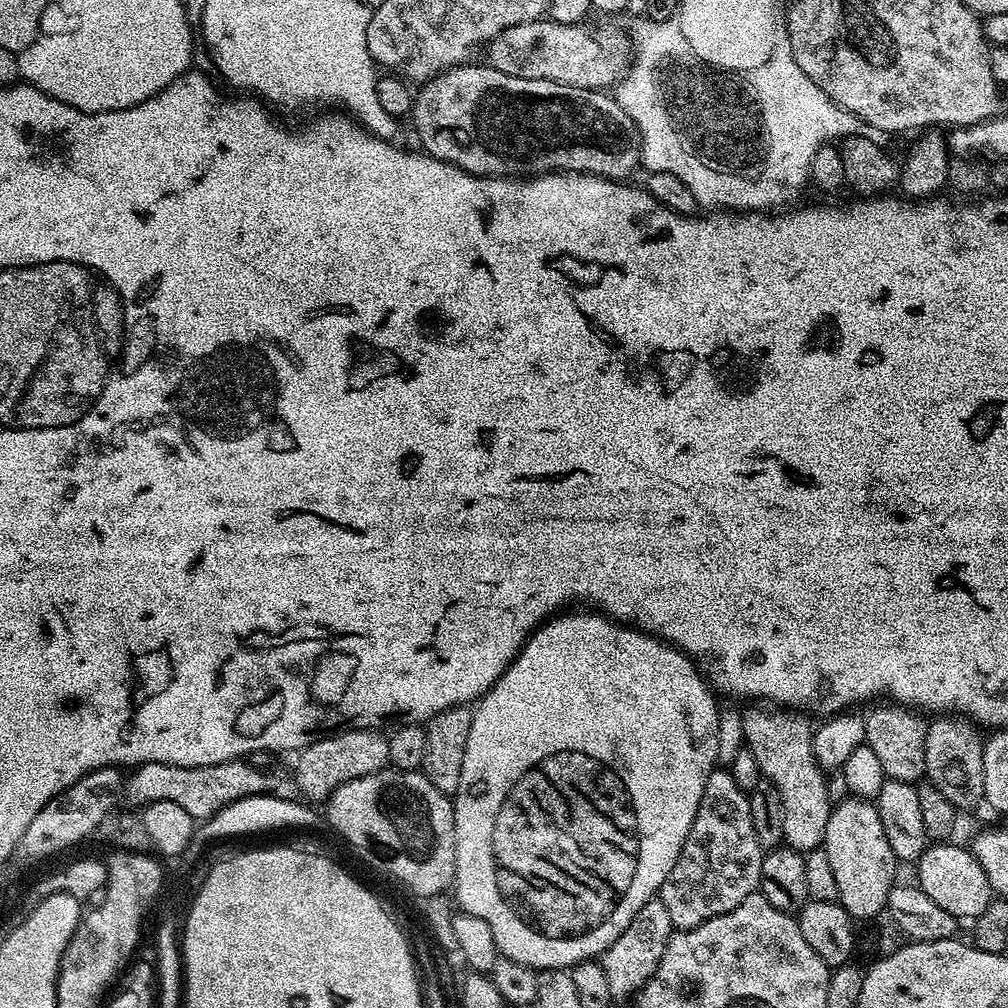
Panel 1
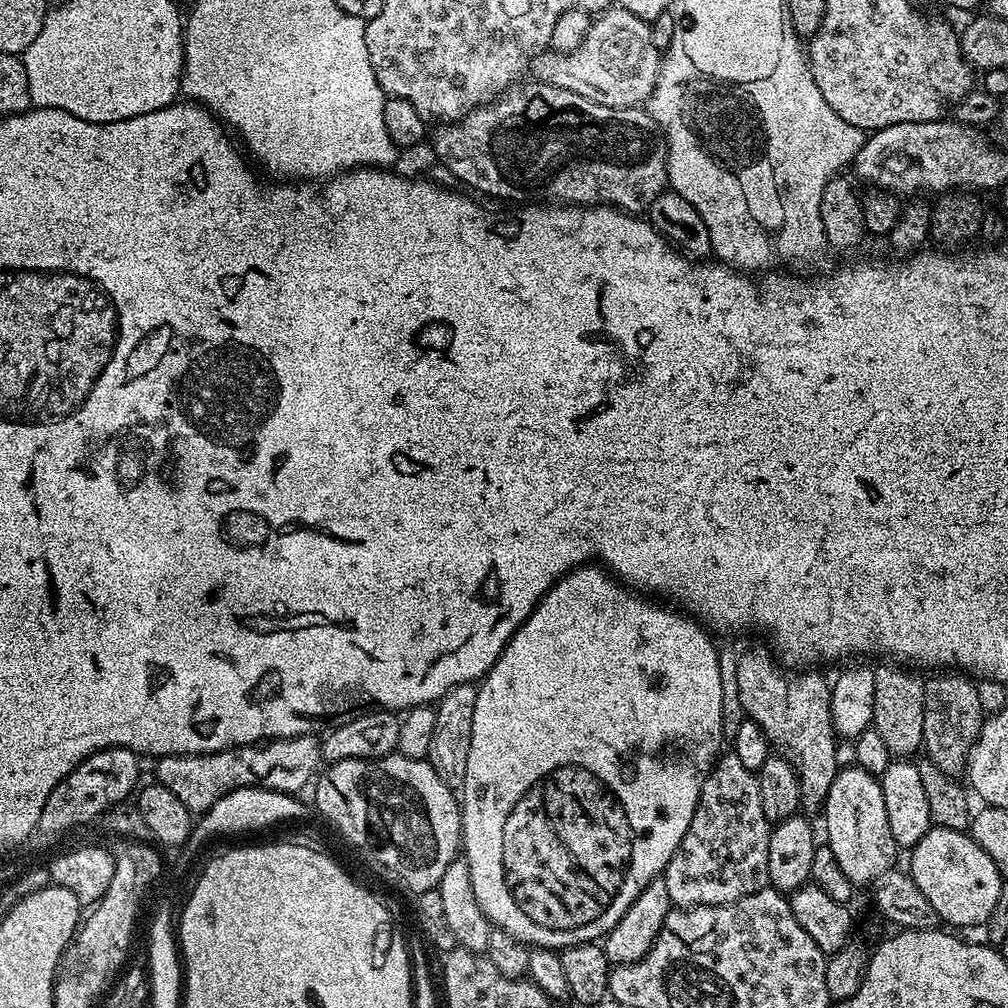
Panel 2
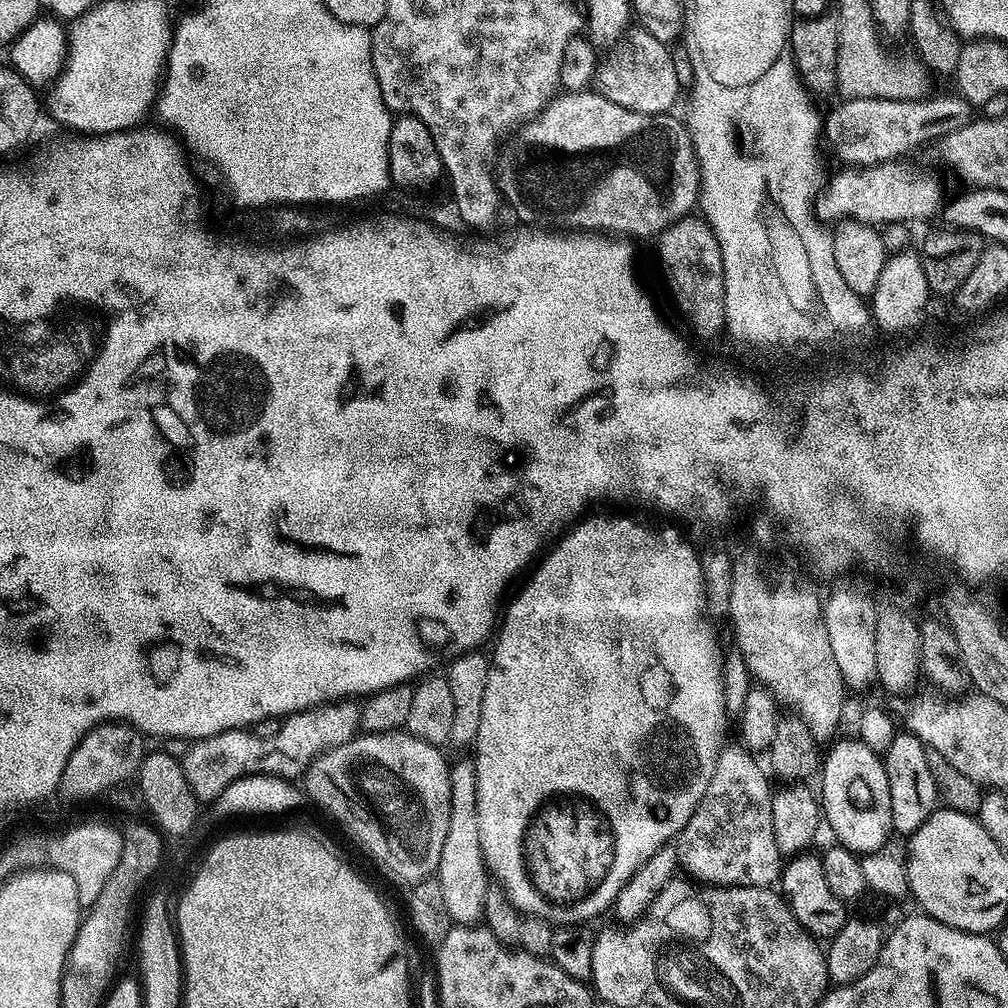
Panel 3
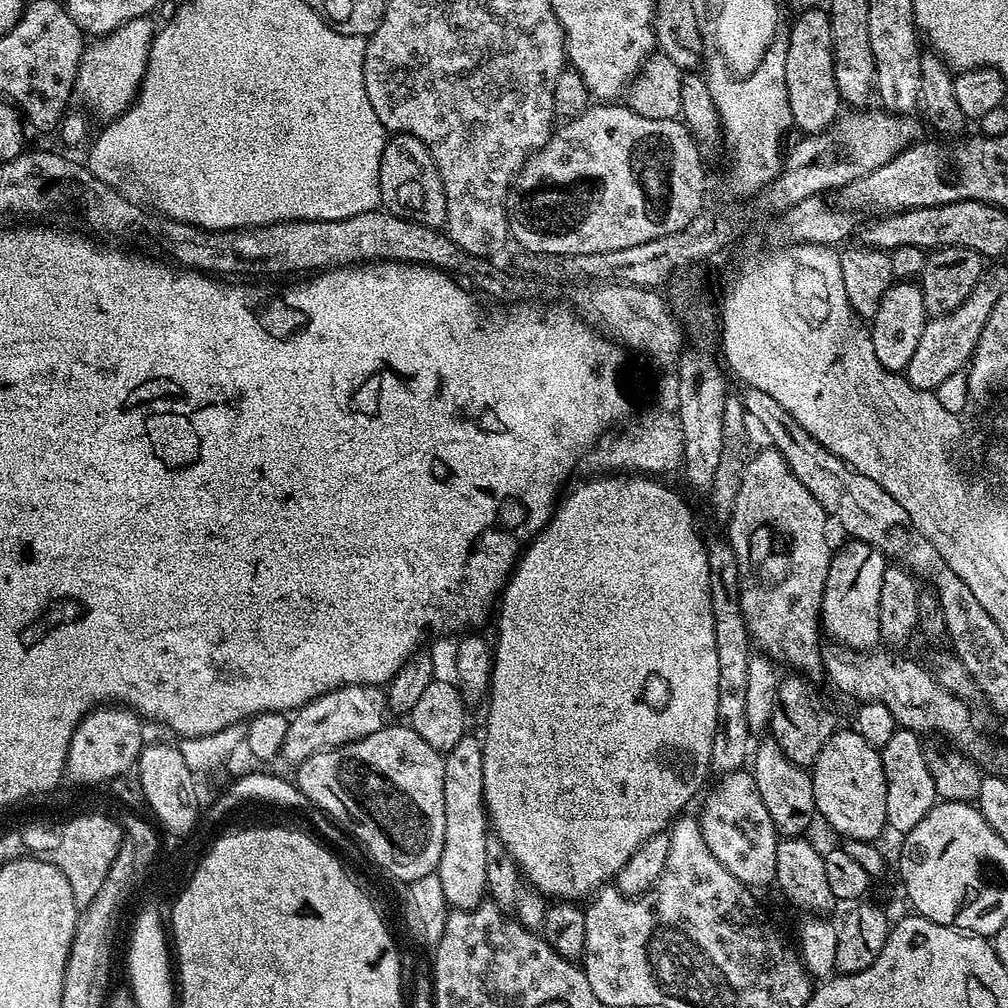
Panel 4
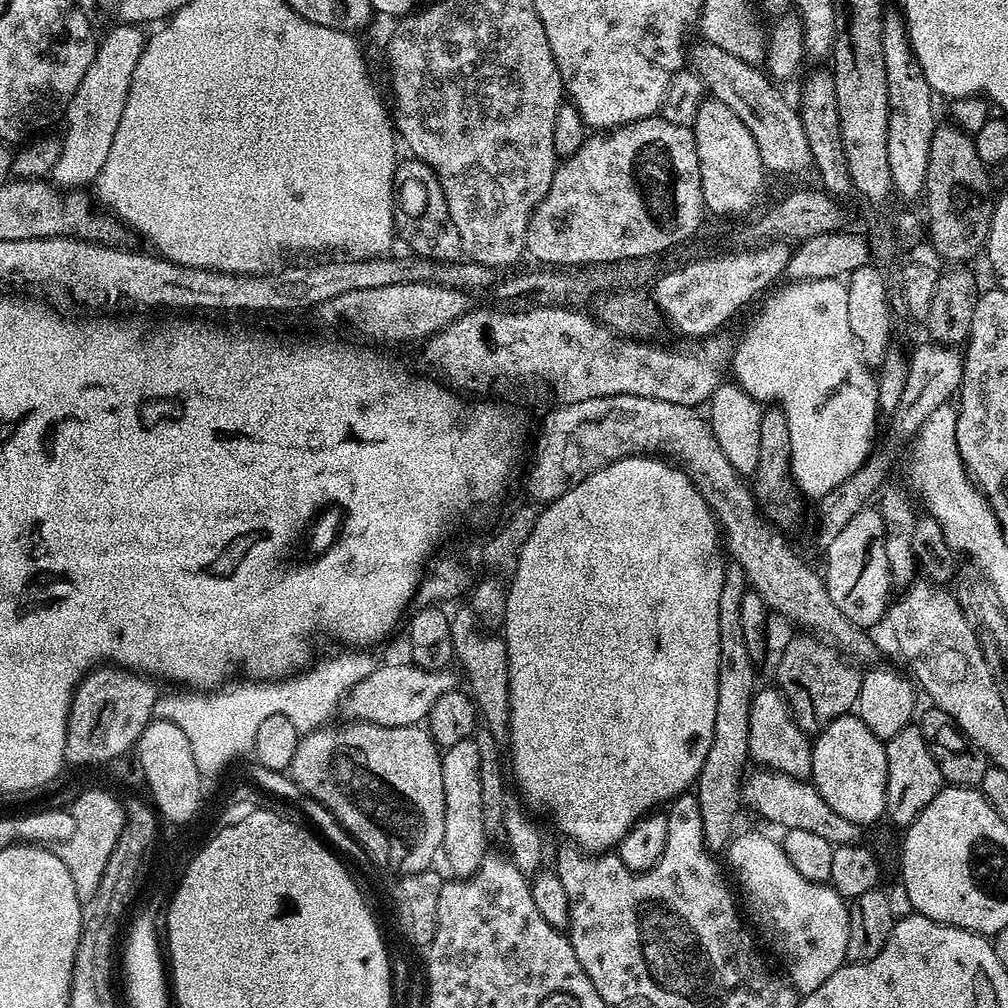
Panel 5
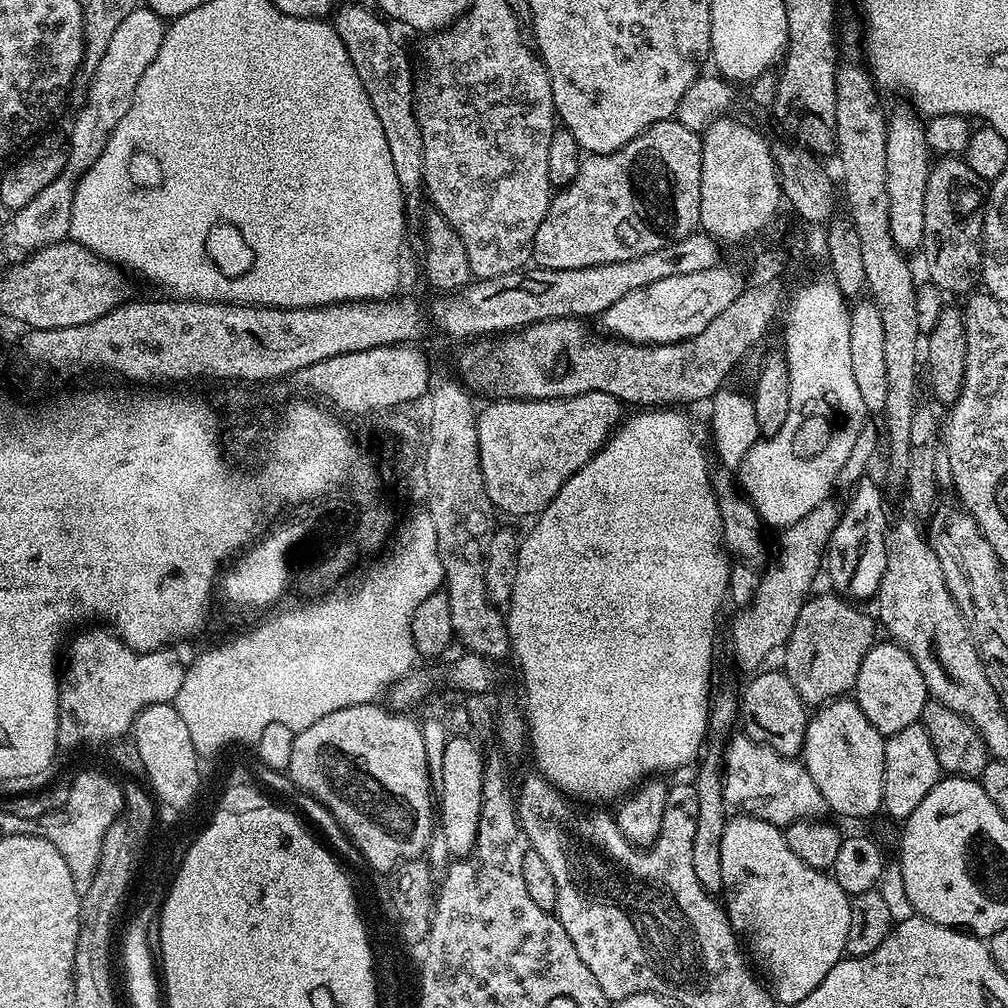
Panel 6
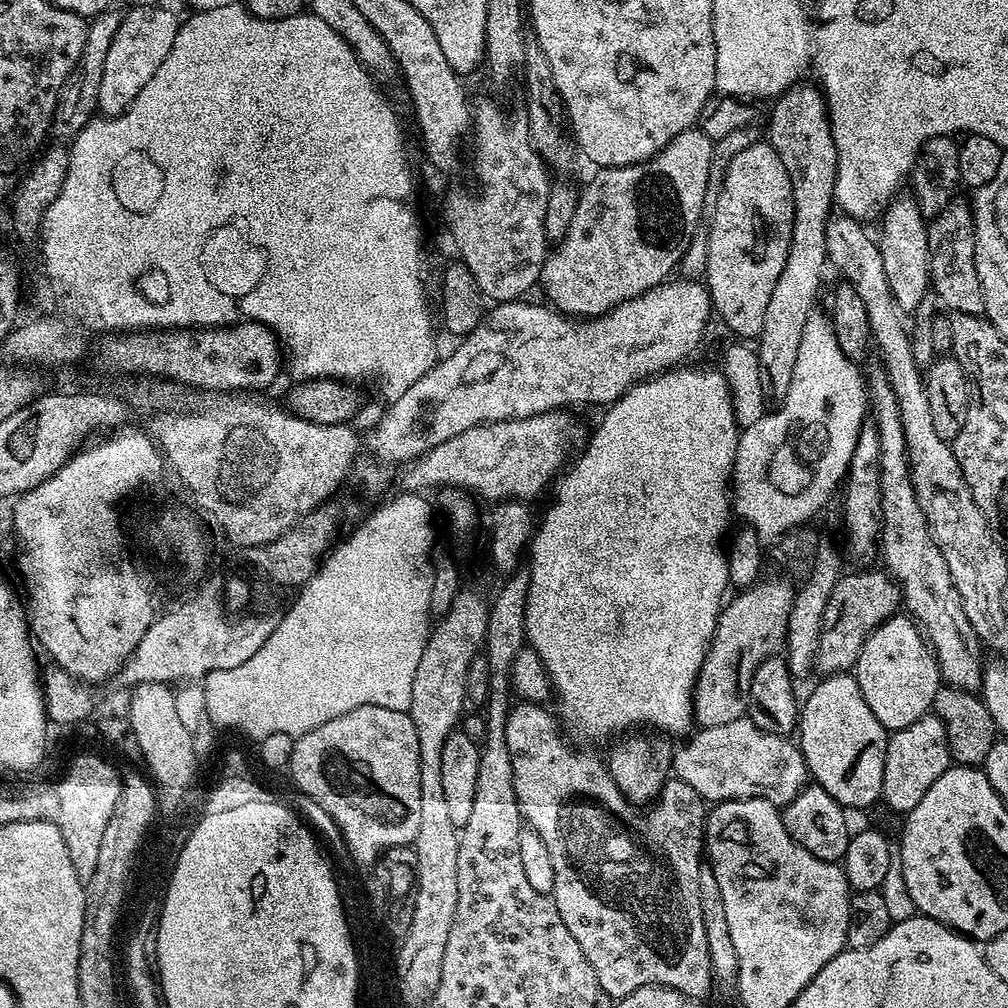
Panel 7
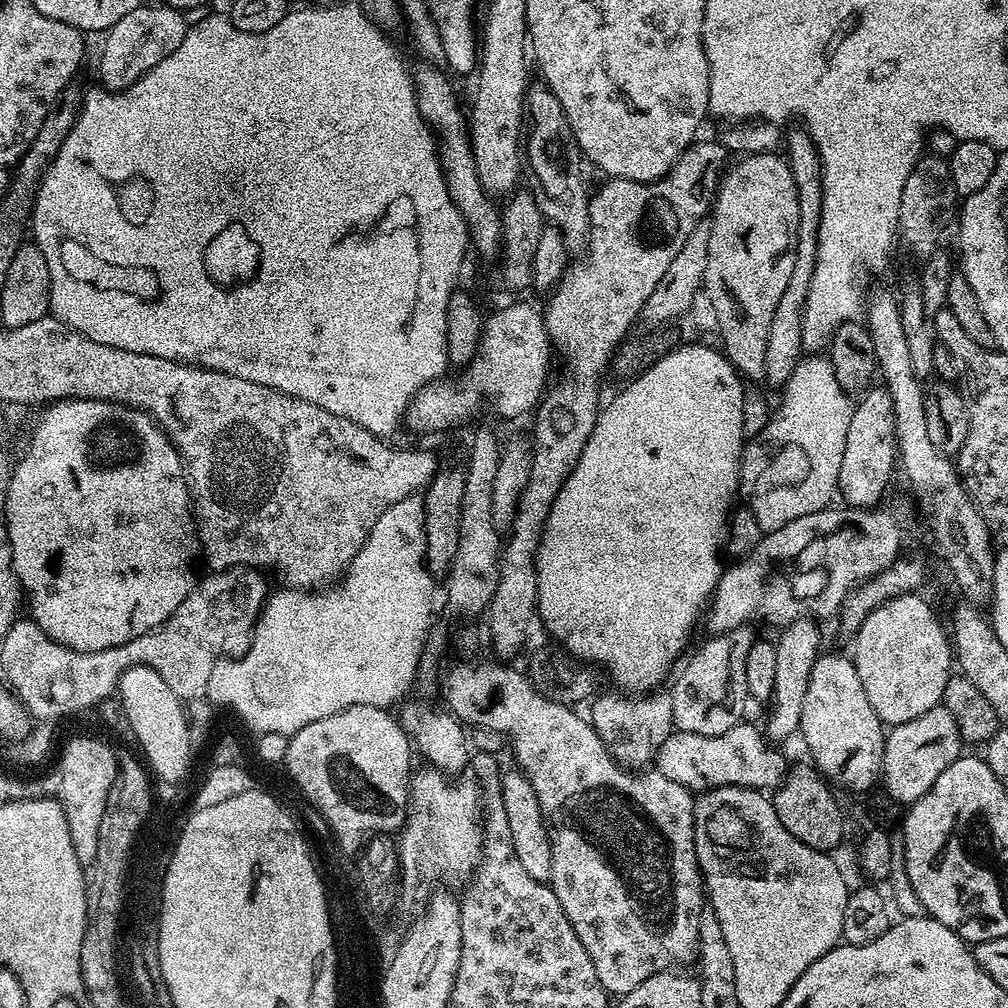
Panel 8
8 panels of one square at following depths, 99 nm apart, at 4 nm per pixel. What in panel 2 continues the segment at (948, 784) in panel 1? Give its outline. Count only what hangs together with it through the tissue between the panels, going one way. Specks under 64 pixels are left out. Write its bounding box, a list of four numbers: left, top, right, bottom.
[922,670,986,778]

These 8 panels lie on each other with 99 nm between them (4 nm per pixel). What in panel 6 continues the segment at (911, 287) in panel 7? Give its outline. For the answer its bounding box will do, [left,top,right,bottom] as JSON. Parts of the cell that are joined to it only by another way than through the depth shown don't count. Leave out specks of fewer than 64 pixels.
[886,111,930,254]

